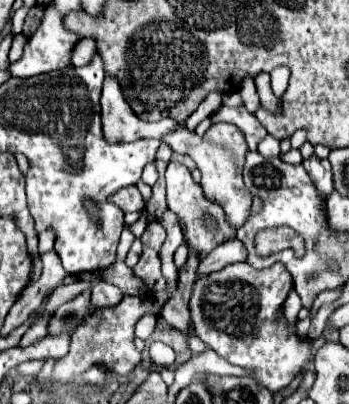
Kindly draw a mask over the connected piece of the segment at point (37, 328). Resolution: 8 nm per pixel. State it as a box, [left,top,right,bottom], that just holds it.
[21,312,53,346]

